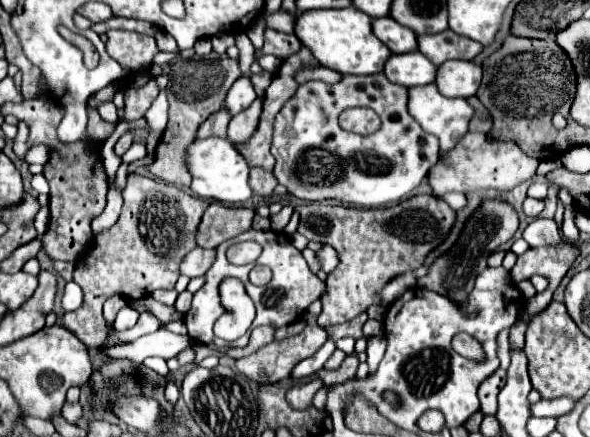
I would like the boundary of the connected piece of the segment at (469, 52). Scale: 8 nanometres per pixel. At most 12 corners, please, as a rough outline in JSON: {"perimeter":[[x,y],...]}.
{"perimeter":[[446,29],[420,35],[418,51],[438,67],[472,61],[482,45]]}

